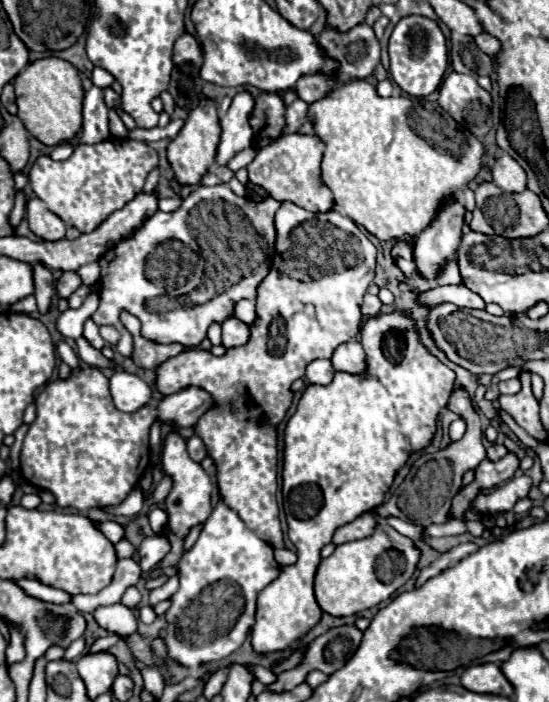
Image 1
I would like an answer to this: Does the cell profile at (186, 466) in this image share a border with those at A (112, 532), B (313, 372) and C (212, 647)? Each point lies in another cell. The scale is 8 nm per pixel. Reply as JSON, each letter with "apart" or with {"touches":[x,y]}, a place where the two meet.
{"A":"apart","B":"apart","C":{"touches":[208,516]}}

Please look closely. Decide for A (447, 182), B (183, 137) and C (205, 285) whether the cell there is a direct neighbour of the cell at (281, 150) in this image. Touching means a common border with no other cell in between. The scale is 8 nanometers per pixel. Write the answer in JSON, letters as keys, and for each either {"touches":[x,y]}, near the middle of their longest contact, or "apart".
{"A":{"touches":[320,169]},"B":"apart","C":{"touches":[274,198]}}

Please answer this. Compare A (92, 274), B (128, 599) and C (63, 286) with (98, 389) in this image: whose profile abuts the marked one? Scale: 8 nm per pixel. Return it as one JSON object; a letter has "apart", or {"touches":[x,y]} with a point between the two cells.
{"A":"apart","B":"apart","C":"apart"}

